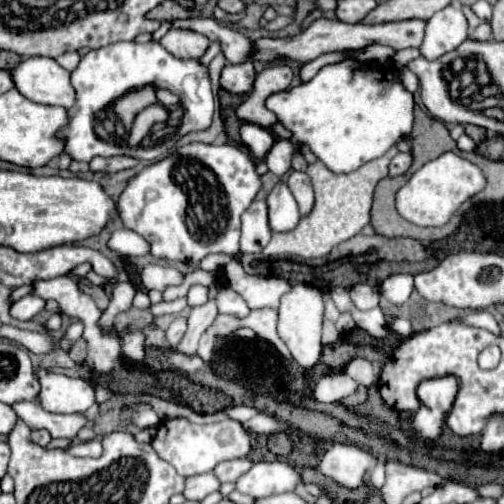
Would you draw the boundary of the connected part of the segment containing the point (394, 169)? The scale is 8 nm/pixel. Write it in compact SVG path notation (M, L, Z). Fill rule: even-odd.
M410 151L408 153L398 153L392 161L390 161L390 175L396 177L396 175L402 175L412 163L412 155Z

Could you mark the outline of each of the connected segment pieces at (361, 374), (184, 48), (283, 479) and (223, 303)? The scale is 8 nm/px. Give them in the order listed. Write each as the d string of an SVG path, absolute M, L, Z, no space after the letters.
M360 357L352 359L352 361L346 365L346 373L348 373L350 377L354 377L354 379L356 379L360 385L364 385L364 387L376 387L376 385L378 385L378 379L376 379L376 375L374 375L374 367L372 367L372 363L366 361L366 359L360 359Z
M170 29L160 39L160 45L176 57L202 57L210 45L210 39L190 29Z
M260 461L254 463L252 469L236 481L236 489L240 493L258 499L258 497L270 497L278 493L290 493L298 487L300 481L302 477L292 465L284 461L272 461L272 463Z
M222 289L216 295L216 305L218 305L220 313L234 315L238 319L242 319L242 317L246 317L250 313L250 307L246 305L246 301L236 291L232 291L232 289Z

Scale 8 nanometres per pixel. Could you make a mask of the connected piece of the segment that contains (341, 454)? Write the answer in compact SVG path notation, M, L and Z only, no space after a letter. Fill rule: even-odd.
M334 443L318 463L318 471L336 483L356 489L364 483L366 469L372 465L372 455L356 445Z

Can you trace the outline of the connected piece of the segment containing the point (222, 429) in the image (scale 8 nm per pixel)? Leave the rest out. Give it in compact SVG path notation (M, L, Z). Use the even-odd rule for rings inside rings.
M166 419L158 427L152 447L158 453L158 457L174 465L174 469L180 475L190 477L198 473L208 473L222 461L246 457L250 453L250 435L240 423L234 423L234 421L196 425L196 423L190 423L188 419Z

